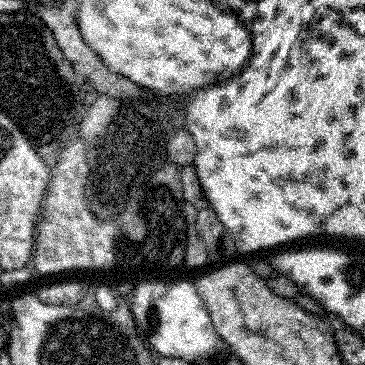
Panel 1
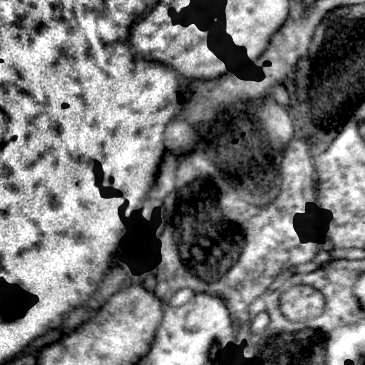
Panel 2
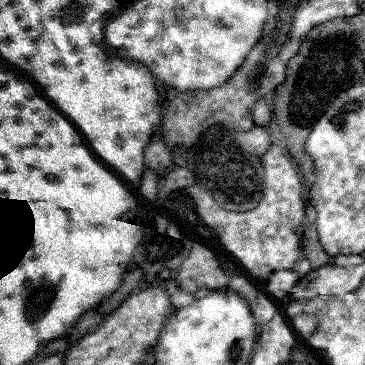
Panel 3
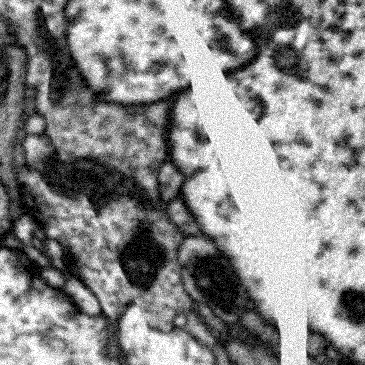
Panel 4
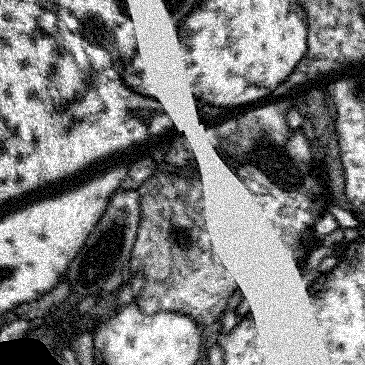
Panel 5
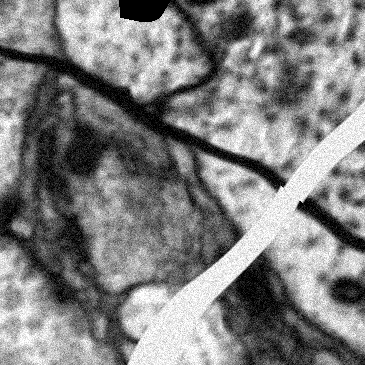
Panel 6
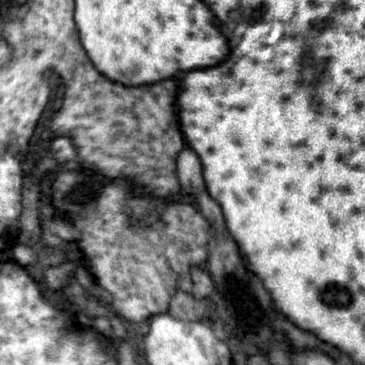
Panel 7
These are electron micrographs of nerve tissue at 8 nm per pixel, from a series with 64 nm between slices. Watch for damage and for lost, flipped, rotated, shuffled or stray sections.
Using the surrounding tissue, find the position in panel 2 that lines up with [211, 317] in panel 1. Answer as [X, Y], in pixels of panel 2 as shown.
[155, 340]

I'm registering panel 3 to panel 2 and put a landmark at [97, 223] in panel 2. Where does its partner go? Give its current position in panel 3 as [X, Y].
[100, 203]

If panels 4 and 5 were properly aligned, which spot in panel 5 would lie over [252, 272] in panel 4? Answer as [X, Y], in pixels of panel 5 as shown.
[66, 241]

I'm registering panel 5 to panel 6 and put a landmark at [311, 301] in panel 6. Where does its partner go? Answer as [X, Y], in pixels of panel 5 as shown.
[38, 281]

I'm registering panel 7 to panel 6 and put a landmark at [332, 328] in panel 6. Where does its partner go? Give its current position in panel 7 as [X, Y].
[327, 334]

